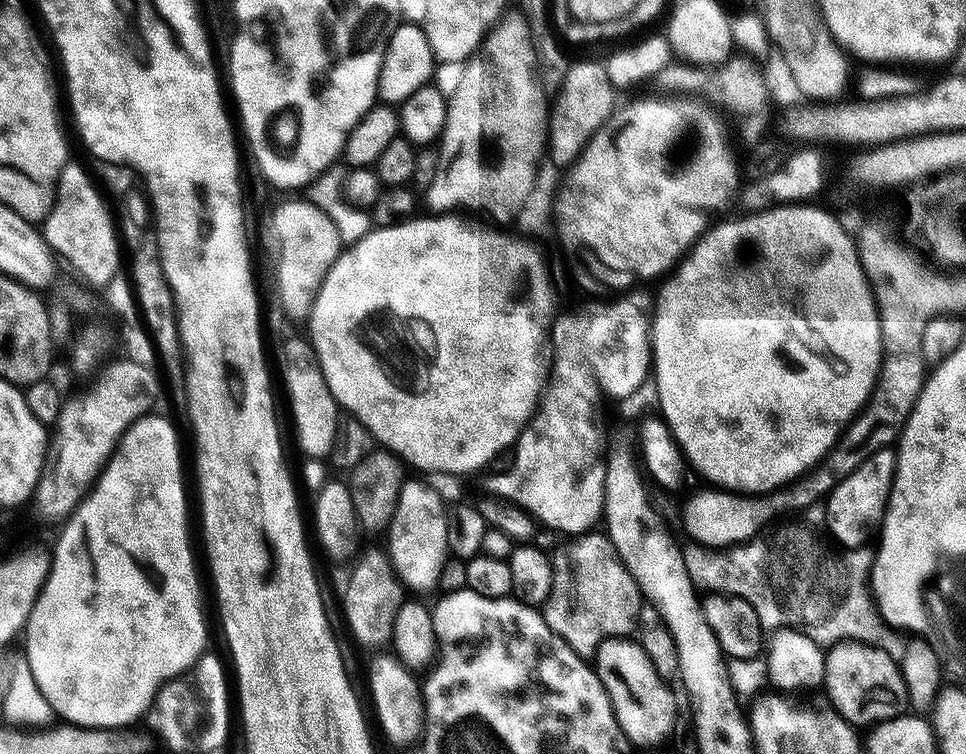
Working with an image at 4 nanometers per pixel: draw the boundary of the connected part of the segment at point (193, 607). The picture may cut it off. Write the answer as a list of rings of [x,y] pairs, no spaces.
[[[147,414],[133,421],[124,431],[115,452],[109,458],[91,491],[76,505],[67,517],[60,541],[51,553],[52,566],[30,610],[27,625],[23,629],[24,644],[28,647],[26,663],[34,674],[34,682],[42,690],[46,702],[61,721],[80,724],[83,728],[127,728],[145,715],[156,699],[156,691],[162,684],[184,675],[192,665],[205,655],[204,643],[208,640],[208,628],[204,625],[204,604],[200,601],[200,580],[196,577],[196,564],[192,561],[192,544],[188,541],[188,504],[184,501],[184,476],[180,473],[180,444],[176,441],[176,428],[164,416]]]

